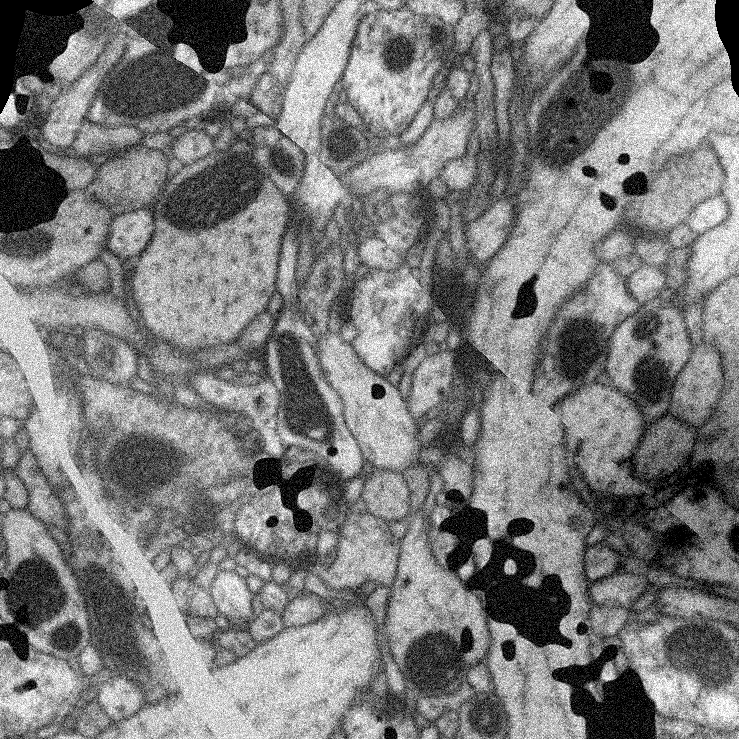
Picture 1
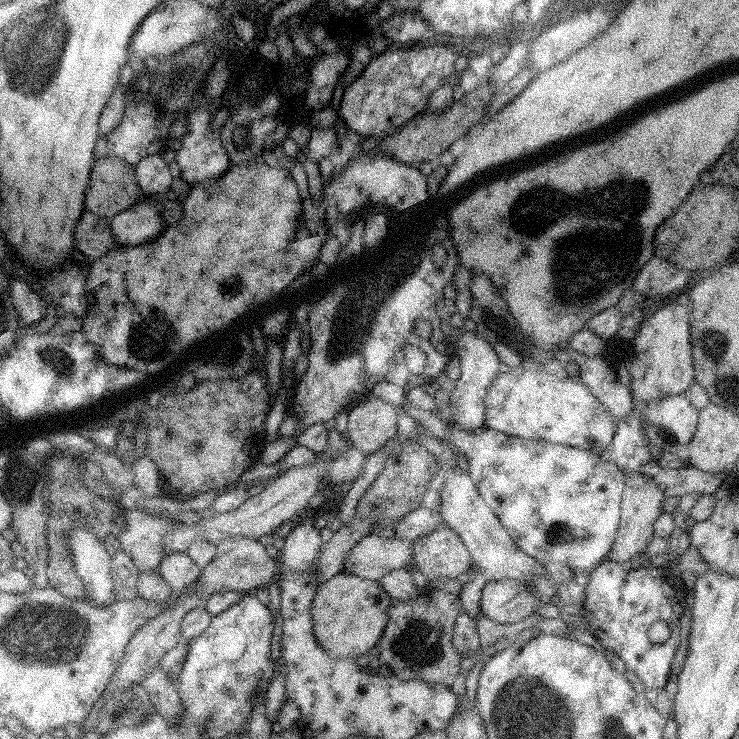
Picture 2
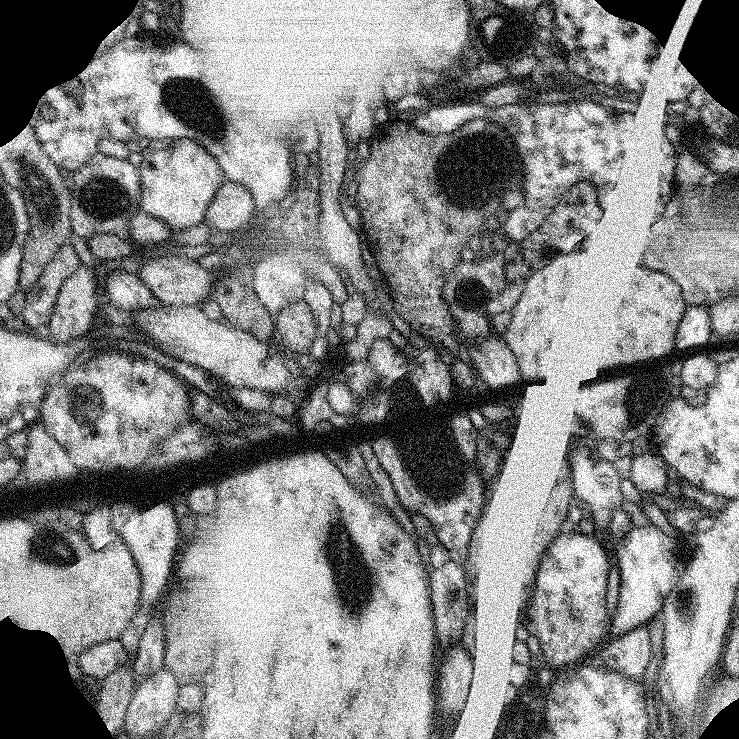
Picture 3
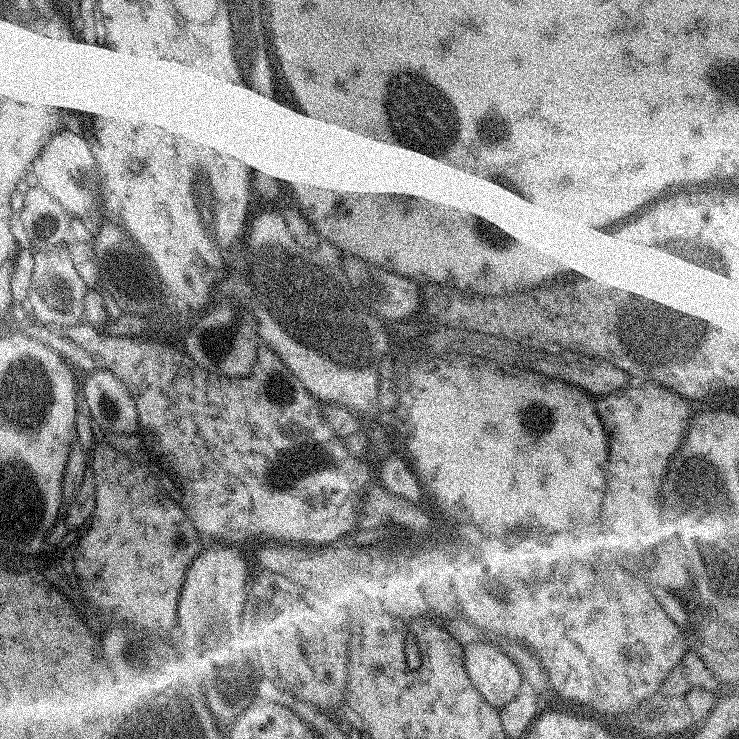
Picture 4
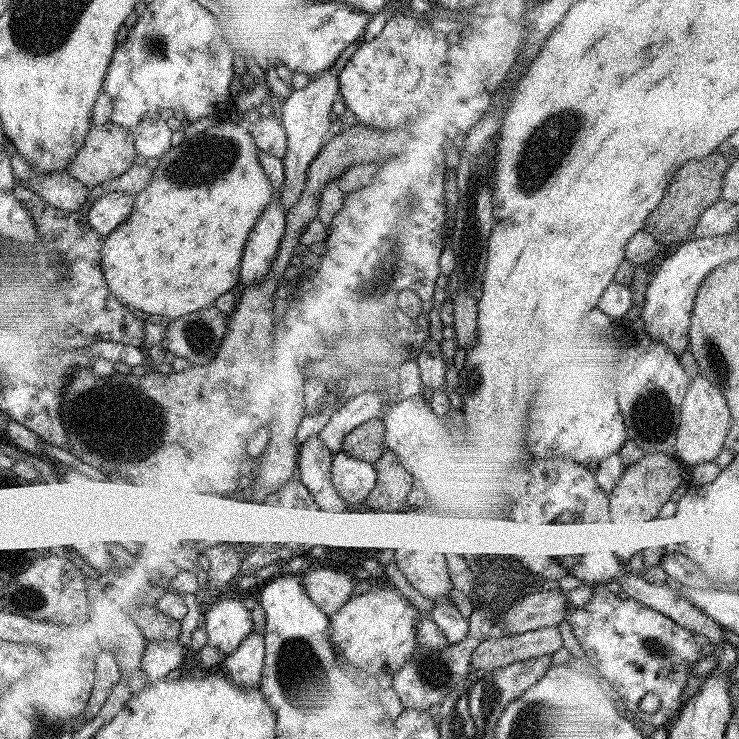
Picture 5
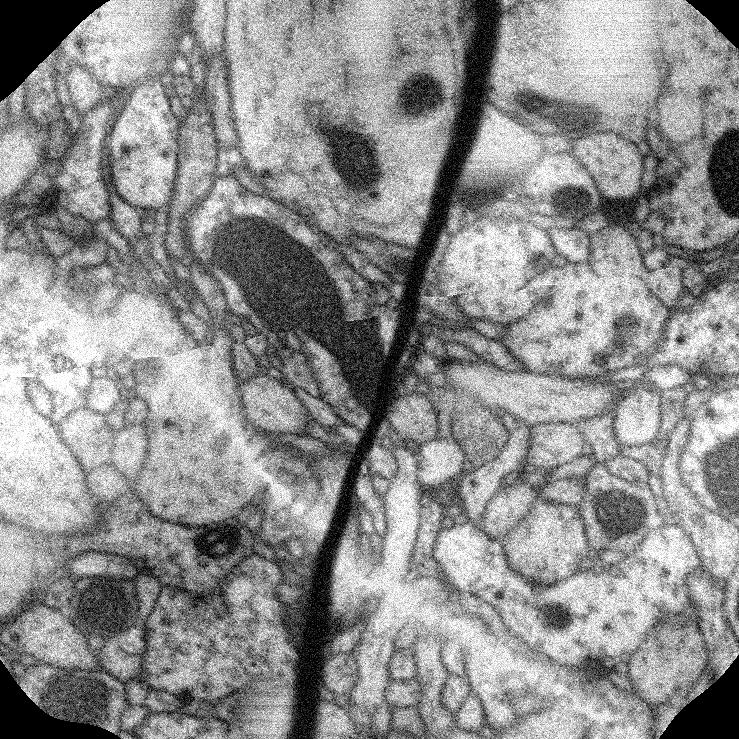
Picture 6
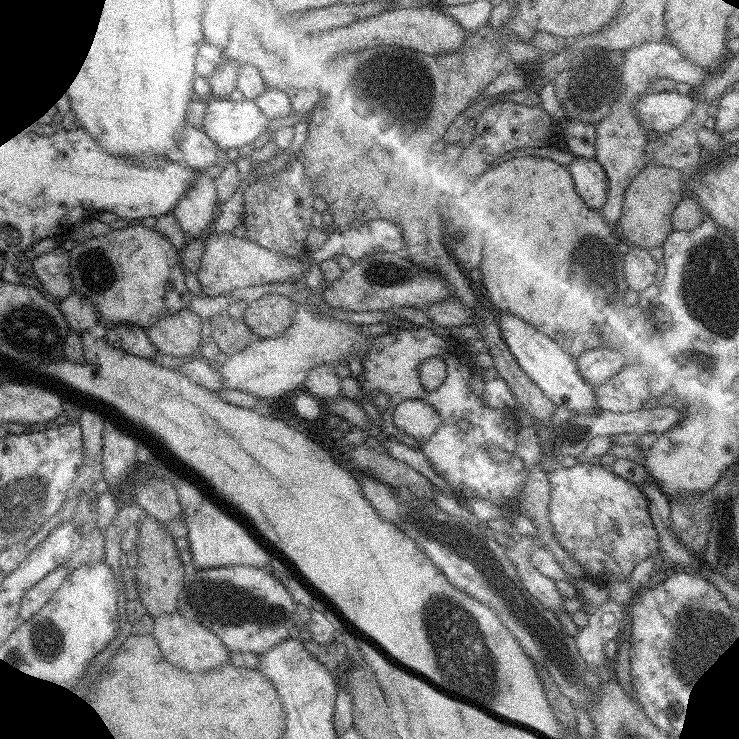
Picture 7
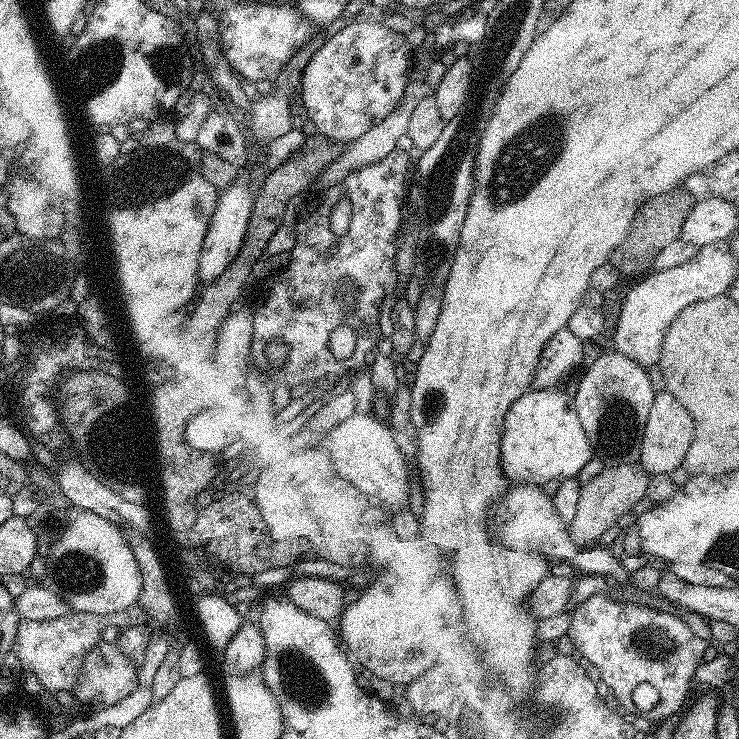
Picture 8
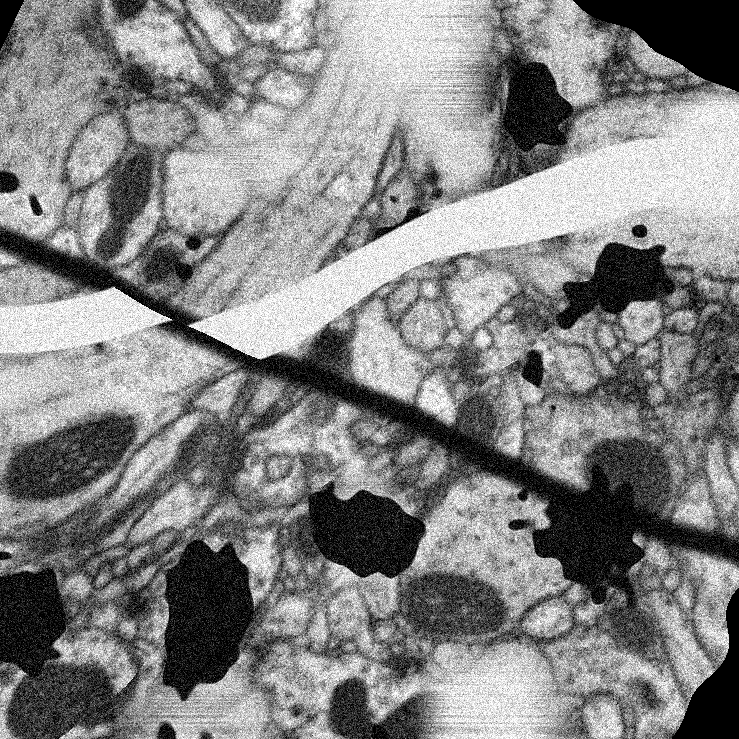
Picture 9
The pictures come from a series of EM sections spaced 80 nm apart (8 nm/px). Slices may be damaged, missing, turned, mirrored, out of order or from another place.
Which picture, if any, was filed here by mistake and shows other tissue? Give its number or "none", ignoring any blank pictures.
4

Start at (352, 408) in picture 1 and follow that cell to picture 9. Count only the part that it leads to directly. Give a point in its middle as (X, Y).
(388, 375)

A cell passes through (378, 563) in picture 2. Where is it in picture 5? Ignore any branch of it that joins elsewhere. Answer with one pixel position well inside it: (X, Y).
(329, 590)

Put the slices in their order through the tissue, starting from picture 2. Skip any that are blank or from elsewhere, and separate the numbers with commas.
2, 6, 3, 5, 8, 7, 9, 1

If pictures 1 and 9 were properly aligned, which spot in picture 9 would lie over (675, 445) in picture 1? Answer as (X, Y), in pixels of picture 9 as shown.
(137, 122)

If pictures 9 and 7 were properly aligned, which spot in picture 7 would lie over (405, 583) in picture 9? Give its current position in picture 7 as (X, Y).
(600, 335)

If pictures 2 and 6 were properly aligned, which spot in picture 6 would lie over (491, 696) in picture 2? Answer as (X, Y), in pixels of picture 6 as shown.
(700, 497)

